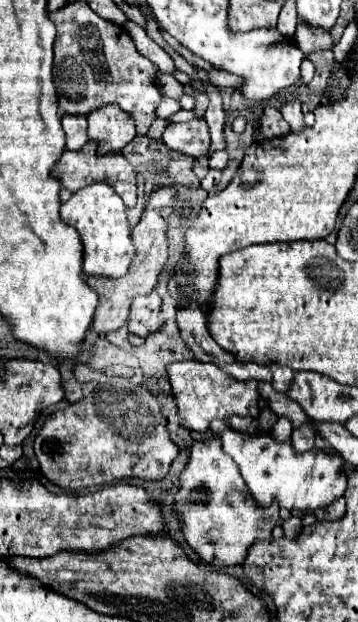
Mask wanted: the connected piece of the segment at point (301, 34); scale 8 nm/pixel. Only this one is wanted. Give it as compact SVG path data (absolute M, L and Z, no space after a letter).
M298 18L294 40L304 54L312 50L332 50L334 48L334 40L328 30L312 30L302 18Z

